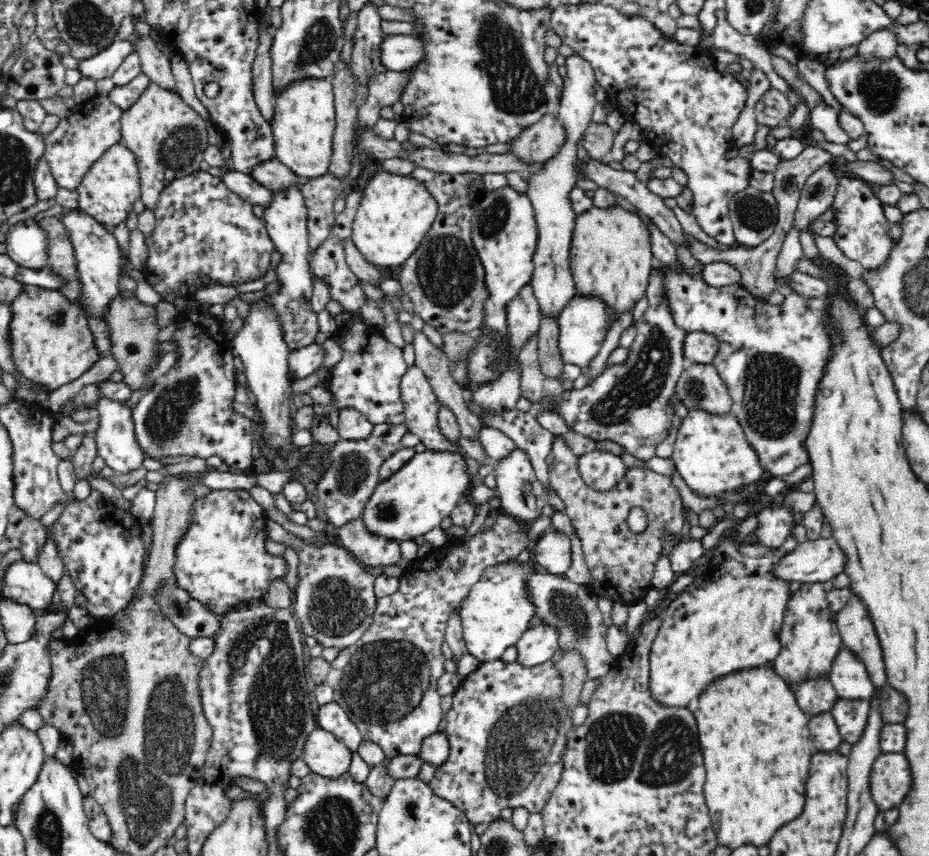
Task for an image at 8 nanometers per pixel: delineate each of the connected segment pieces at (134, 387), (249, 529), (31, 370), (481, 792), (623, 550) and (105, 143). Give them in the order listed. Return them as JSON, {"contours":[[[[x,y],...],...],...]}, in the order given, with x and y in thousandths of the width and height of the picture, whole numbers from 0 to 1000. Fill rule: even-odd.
{"contours":[[[[126,341],[109,367],[114,389],[116,389],[116,410],[121,418],[127,423],[127,432],[133,439],[131,446],[138,451],[142,459],[153,456],[154,463],[168,452],[166,444],[159,449],[159,439],[164,437],[164,432],[170,430],[172,418],[174,418],[170,390],[172,390],[177,380],[172,379],[170,362],[171,360],[168,356],[155,355],[146,346],[138,346],[138,343]]],[[[239,571],[229,572],[226,577],[212,582],[211,598],[207,605],[207,614],[189,640],[189,659],[187,664],[192,687],[202,693],[207,701],[212,701],[228,717],[239,721],[262,708],[280,704],[297,678],[306,678],[310,673],[310,657],[306,650],[295,650],[286,641],[290,631],[287,610],[290,598],[278,589],[268,572]]],[[[31,334],[12,360],[15,422],[26,440],[57,458],[86,442],[108,421],[108,408],[95,375],[62,339]]],[[[529,771],[517,773],[516,779],[496,796],[496,800],[487,812],[487,825],[478,839],[480,839],[479,860],[483,866],[482,886],[478,893],[470,895],[469,904],[461,915],[469,929],[485,936],[493,945],[497,945],[508,963],[530,961],[539,956],[539,947],[545,944],[564,944],[571,950],[582,950],[589,942],[594,925],[601,919],[608,900],[608,880],[610,866],[619,850],[616,843],[616,829],[607,821],[607,791],[603,782],[598,779],[596,771],[589,771],[576,777],[560,776],[559,772],[543,773],[543,771]]],[[[605,507],[594,513],[596,530],[591,543],[592,567],[607,584],[608,599],[626,632],[628,647],[636,678],[633,692],[640,699],[658,699],[659,703],[678,707],[691,700],[701,686],[706,655],[712,650],[713,629],[730,625],[737,609],[734,583],[721,558],[700,547],[678,546],[658,570],[645,574],[629,563],[618,526]],[[689,591],[695,597],[698,614],[691,624],[682,624],[674,614],[678,593]]],[[[104,110],[89,121],[88,130],[65,139],[60,150],[46,157],[48,166],[47,183],[54,190],[54,199],[66,220],[82,222],[97,195],[125,168],[131,167],[130,139],[132,126],[126,125],[118,112]]]]}

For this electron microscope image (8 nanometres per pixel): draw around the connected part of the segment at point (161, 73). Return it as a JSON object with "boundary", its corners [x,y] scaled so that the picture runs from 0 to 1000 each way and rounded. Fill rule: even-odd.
{"boundary":[[[161,42],[151,47],[140,44],[140,47],[144,58],[150,63],[153,85],[161,90],[163,96],[172,103],[193,112],[192,95],[187,90],[182,67],[168,54],[168,49]]]}

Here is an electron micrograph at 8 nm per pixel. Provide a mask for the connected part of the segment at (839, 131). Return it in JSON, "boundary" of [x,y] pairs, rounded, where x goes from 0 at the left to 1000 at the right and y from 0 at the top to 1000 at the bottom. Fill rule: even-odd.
{"boundary":[[[882,113],[882,118],[873,126],[870,138],[873,139],[876,150],[887,155],[889,165],[910,168],[915,161],[906,150],[906,146],[904,146],[904,139],[902,139],[904,132],[904,129],[900,129],[898,124],[889,121],[887,116]]]}

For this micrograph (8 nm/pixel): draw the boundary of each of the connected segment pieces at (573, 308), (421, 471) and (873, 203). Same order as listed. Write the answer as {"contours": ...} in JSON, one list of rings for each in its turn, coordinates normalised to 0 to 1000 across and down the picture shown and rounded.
{"contours":[[[[631,342],[620,343],[600,374],[602,381],[601,407],[605,412],[605,419],[609,424],[616,424],[623,429],[633,426],[637,418],[644,416],[658,379],[664,374],[663,361],[650,348]]],[[[459,525],[448,528],[418,561],[405,567],[390,598],[390,606],[400,621],[427,633],[452,633],[456,625],[474,614],[476,607],[506,575],[508,557],[503,533],[487,525]]],[[[904,207],[893,246],[899,250],[900,270],[895,276],[901,289],[915,304],[924,305],[934,319],[949,317],[959,304],[967,280],[958,276],[959,259],[954,255],[942,218],[928,209]]]]}

